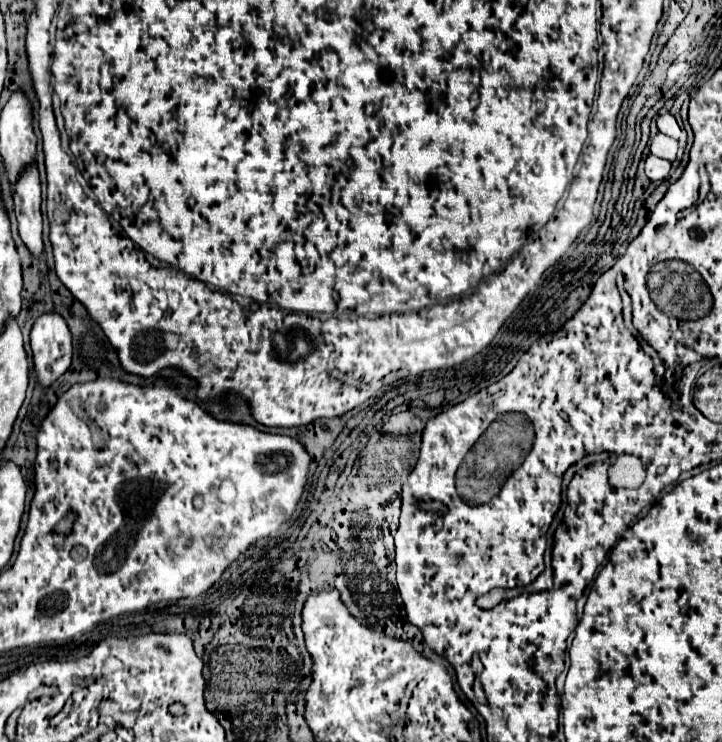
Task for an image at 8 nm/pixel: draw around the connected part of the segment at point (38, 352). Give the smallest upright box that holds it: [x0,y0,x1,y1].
[31,314,71,386]

